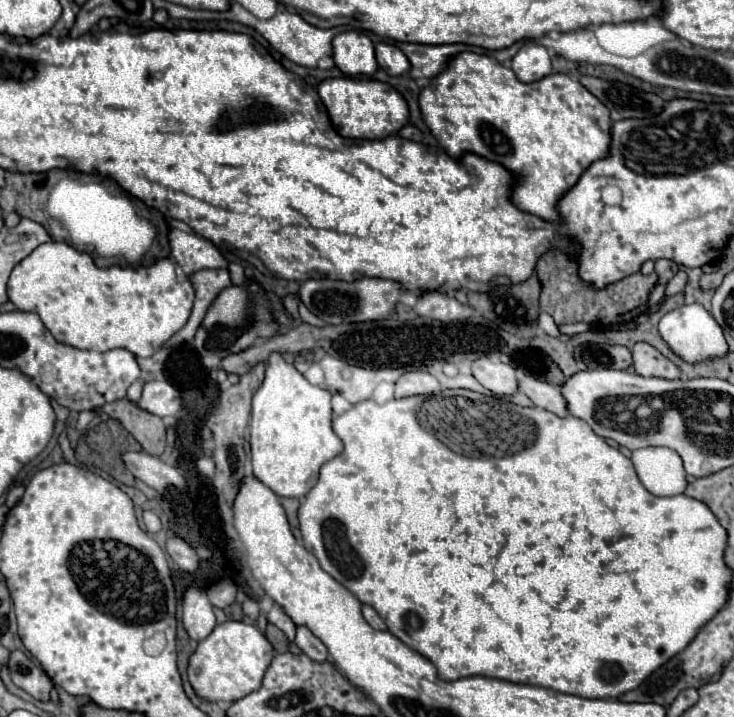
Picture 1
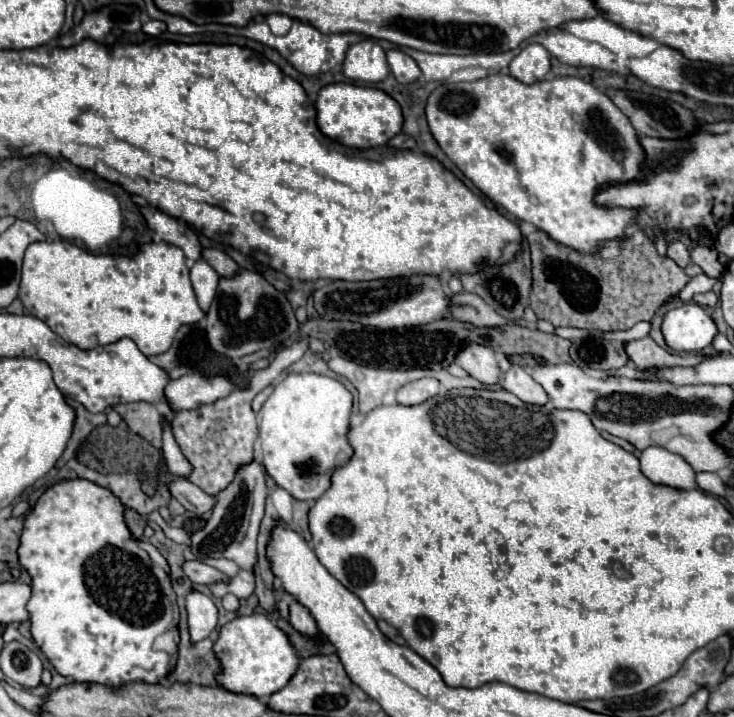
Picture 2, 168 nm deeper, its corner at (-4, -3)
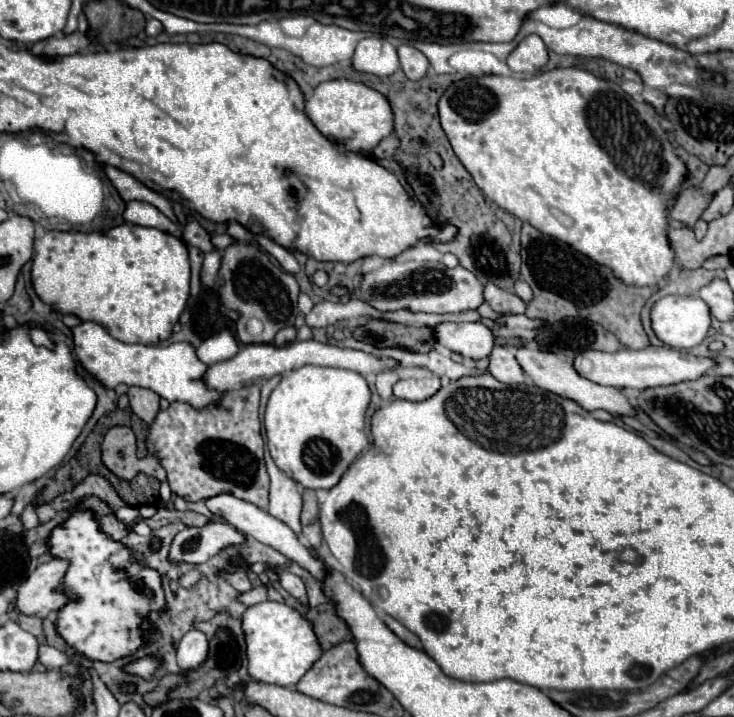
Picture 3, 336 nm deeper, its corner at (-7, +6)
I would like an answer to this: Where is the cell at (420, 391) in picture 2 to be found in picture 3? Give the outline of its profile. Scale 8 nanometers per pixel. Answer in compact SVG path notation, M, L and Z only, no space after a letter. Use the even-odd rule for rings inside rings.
M436 375L408 377L408 379L400 379L394 385L394 397L406 401L424 401L432 397L438 389L440 389L440 379Z

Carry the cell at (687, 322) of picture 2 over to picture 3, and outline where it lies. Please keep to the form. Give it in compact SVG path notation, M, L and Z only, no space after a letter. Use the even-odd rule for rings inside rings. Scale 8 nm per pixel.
M666 295L652 305L650 321L652 321L652 331L664 345L668 345L672 349L690 349L704 341L712 319L710 319L708 305L702 299L690 299L690 297L682 297L682 295Z

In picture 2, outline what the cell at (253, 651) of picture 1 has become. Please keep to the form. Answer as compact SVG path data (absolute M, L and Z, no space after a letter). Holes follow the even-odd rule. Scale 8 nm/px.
M265 614L237 616L227 622L217 634L213 652L221 664L221 672L215 676L217 684L229 688L229 692L245 692L259 700L267 700L273 692L281 690L297 670L297 654L289 638Z

